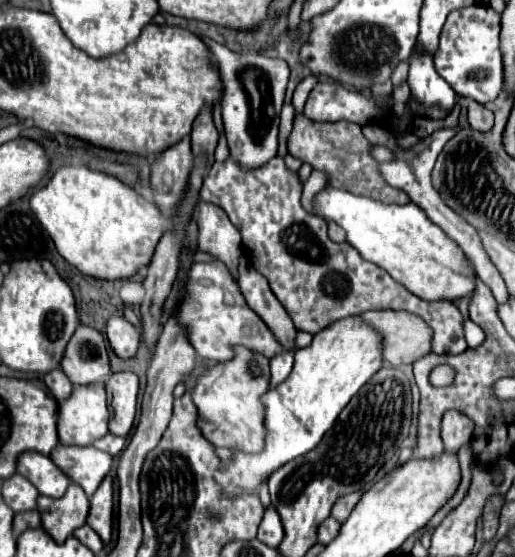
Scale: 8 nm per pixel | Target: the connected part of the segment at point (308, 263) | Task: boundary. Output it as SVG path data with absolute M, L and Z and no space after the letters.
M228 157L222 163L216 161L210 167L208 175L204 177L204 185L200 189L202 201L220 205L228 213L232 225L242 235L242 245L244 245L246 257L256 267L256 271L260 271L268 279L272 293L278 297L282 307L288 311L296 329L308 331L314 335L314 333L322 331L328 323L334 323L334 321L350 317L350 315L358 315L360 311L368 311L368 309L400 311L402 309L402 311L408 311L408 313L420 317L432 329L432 351L430 353L458 355L468 349L464 335L462 335L462 315L452 301L424 301L418 295L410 293L404 285L396 283L384 269L380 269L378 265L374 265L370 261L364 261L352 245L334 243L328 237L328 223L322 217L308 213L302 207L300 197L302 197L300 175L296 171L290 171L284 165L282 157L274 157L266 165L256 167L252 171L242 169L238 165L238 161L234 161L232 157Z

